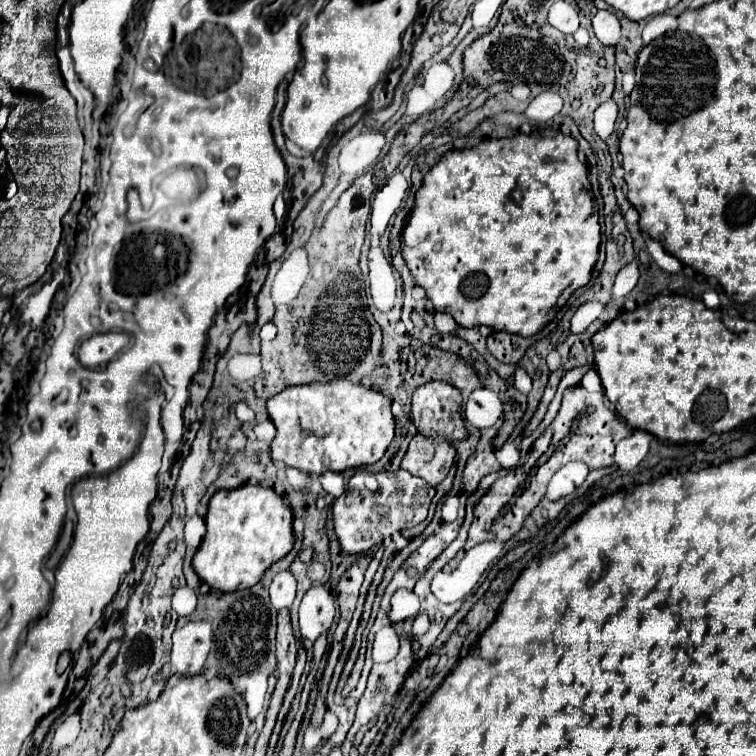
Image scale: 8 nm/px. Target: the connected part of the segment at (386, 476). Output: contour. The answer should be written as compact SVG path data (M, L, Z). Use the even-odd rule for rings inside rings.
M404 469L394 473L358 471L350 479L348 489L332 505L336 537L346 553L352 555L366 553L374 545L380 545L384 537L390 537L396 531L404 531L422 523L428 515L432 497L434 497L434 487L420 477L410 475Z

